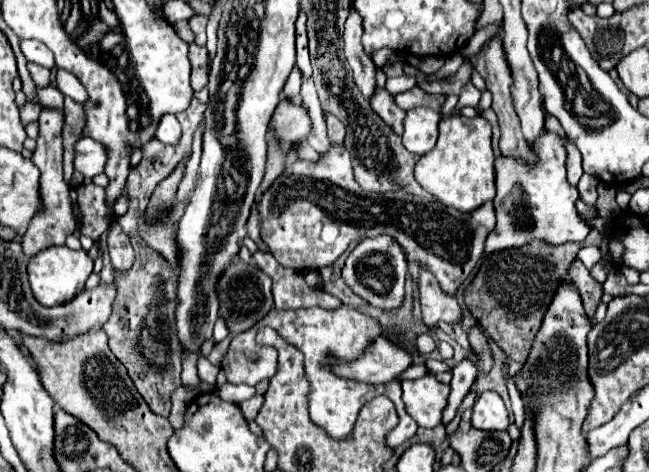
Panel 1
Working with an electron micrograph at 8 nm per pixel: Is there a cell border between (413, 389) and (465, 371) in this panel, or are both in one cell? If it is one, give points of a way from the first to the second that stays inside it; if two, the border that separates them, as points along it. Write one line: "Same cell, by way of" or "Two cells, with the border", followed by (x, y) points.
Two cells, with the border (441, 423), (441, 421), (443, 420), (443, 411), (444, 408), (447, 406), (447, 399), (450, 395), (450, 385)

